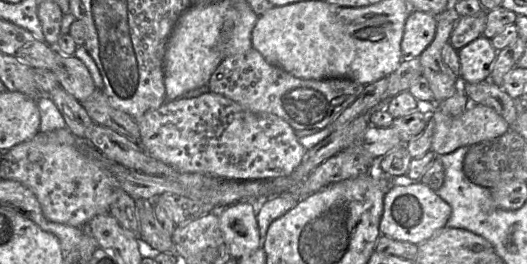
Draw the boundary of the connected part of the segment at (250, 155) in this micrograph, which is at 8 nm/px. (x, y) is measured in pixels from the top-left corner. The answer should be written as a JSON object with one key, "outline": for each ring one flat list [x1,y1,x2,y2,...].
{"outline":[[211,91,198,97,166,100,157,109,145,112,136,122,140,129,140,146,153,158,180,172,198,172,234,181,283,177,300,165,306,153,295,130,285,120,274,114,251,112]]}

